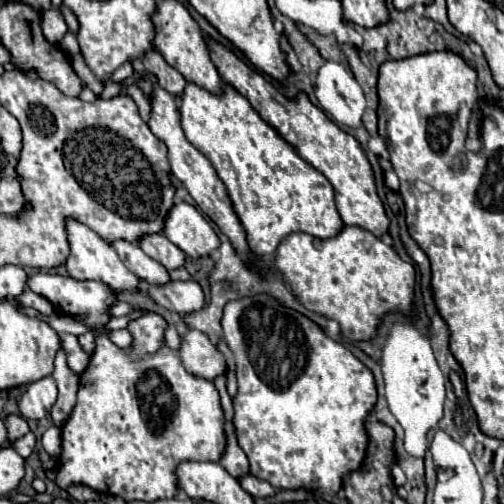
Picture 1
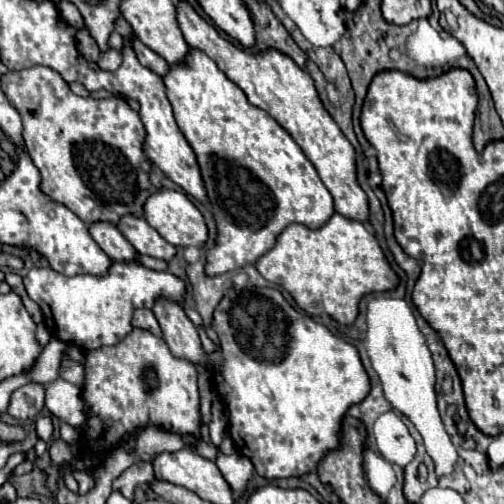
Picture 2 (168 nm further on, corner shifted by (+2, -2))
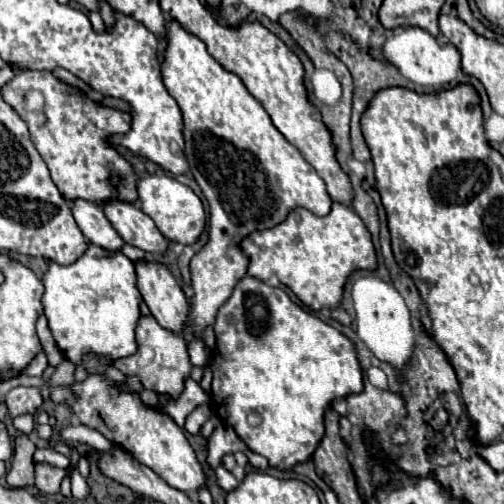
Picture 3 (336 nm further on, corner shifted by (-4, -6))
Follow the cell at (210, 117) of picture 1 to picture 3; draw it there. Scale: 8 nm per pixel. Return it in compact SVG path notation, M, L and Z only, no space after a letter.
M175 20L167 24L167 46L165 60L161 64L163 84L167 92L175 98L183 112L183 134L185 134L185 154L189 160L189 168L193 178L203 190L203 196L209 202L209 242L203 246L199 254L191 260L191 284L193 284L193 300L191 300L191 316L189 326L185 330L185 338L191 340L195 332L211 326L215 322L217 310L231 296L235 284L247 274L247 254L241 250L243 238L251 232L275 228L295 208L307 208L315 216L327 216L331 210L331 198L327 194L323 178L315 172L315 168L303 158L303 154L287 142L287 138L273 126L265 108L249 94L243 86L241 78L233 72L227 72L205 48L205 44L185 32Z

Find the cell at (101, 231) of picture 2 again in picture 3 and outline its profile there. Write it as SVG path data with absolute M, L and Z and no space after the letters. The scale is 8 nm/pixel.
M75 200L71 210L79 230L91 244L101 246L103 250L109 252L119 252L123 248L125 244L123 238L115 232L115 228L111 226L111 222L107 220L107 216L99 206L85 200Z

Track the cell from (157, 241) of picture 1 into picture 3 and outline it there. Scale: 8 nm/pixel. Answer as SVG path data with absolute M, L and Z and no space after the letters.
M111 202L111 204L103 206L103 212L127 244L141 248L155 256L167 254L169 242L157 230L155 222L147 214L143 214L137 204Z

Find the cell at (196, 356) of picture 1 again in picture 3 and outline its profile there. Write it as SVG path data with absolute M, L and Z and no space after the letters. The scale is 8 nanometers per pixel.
M135 262L137 284L153 318L169 332L183 334L189 324L189 302L173 278L159 262Z

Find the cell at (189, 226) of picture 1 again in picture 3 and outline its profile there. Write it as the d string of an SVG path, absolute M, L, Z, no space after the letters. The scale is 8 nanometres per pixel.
M147 176L139 180L137 192L141 210L155 222L155 226L167 240L179 244L195 244L199 240L199 236L205 230L207 218L201 200L193 194L191 188L169 176Z

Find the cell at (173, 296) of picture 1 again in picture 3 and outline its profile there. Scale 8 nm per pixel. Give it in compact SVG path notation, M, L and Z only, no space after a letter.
M91 244L71 266L51 262L41 282L45 286L41 302L49 320L49 330L63 356L73 364L79 364L87 352L95 352L95 356L113 362L137 350L135 328L141 318L139 304L143 298L135 284L135 264L123 252L107 252Z

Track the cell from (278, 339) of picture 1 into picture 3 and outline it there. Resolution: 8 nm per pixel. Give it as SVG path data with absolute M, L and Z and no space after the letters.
M245 276L237 286L235 286L235 292L231 294L231 298L219 308L217 312L217 322L213 326L215 330L215 336L217 336L217 350L209 362L211 366L211 372L213 372L213 390L211 390L211 398L213 398L213 404L215 404L215 410L217 410L217 416L227 424L231 426L237 436L247 444L247 448L255 454L261 454L269 460L269 466L271 468L277 468L277 470L291 470L293 466L297 464L305 464L307 460L311 460L311 452L315 452L315 448L319 448L319 440L323 440L323 412L327 412L327 408L331 406L333 400L339 400L339 398L347 398L355 392L363 392L363 372L361 372L361 366L359 366L359 360L357 360L357 352L355 352L355 346L349 338L345 338L341 332L337 332L335 328L331 328L329 324L321 322L319 318L311 316L309 312L305 312L301 306L297 306L289 294L281 288L273 288L273 286L267 286L263 284L261 280L257 278L251 278L251 276Z

